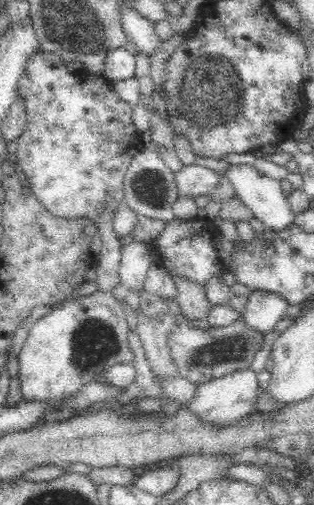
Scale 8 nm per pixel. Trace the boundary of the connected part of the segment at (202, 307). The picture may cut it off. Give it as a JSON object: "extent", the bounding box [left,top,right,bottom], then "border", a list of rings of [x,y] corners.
{"extent":[173,276,212,320],"border":[[[173,276],[177,291],[177,303],[181,306],[183,318],[190,320],[206,320],[211,312],[212,305],[207,300],[203,287],[187,282],[178,276]]]}

